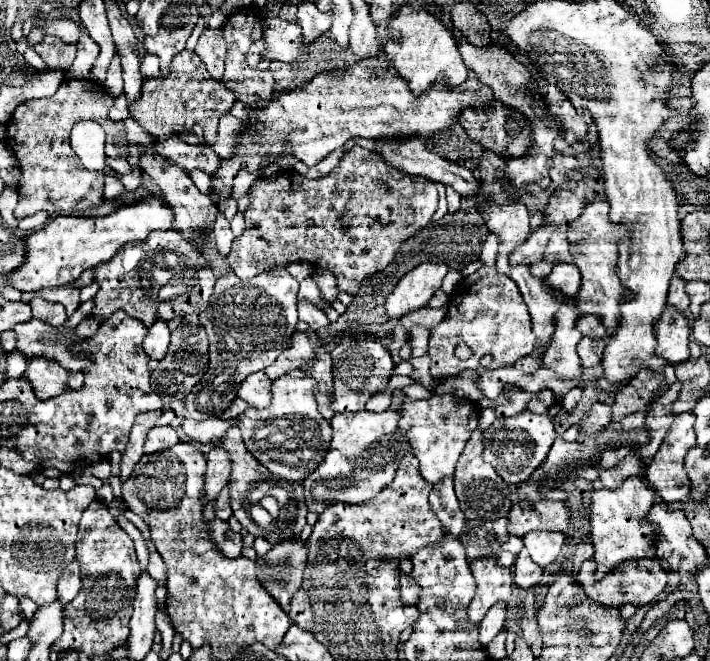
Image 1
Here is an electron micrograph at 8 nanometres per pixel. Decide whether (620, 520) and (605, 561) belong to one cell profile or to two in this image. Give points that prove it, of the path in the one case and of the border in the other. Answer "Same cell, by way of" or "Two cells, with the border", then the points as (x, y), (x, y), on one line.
Same cell, by way of (601, 559)

